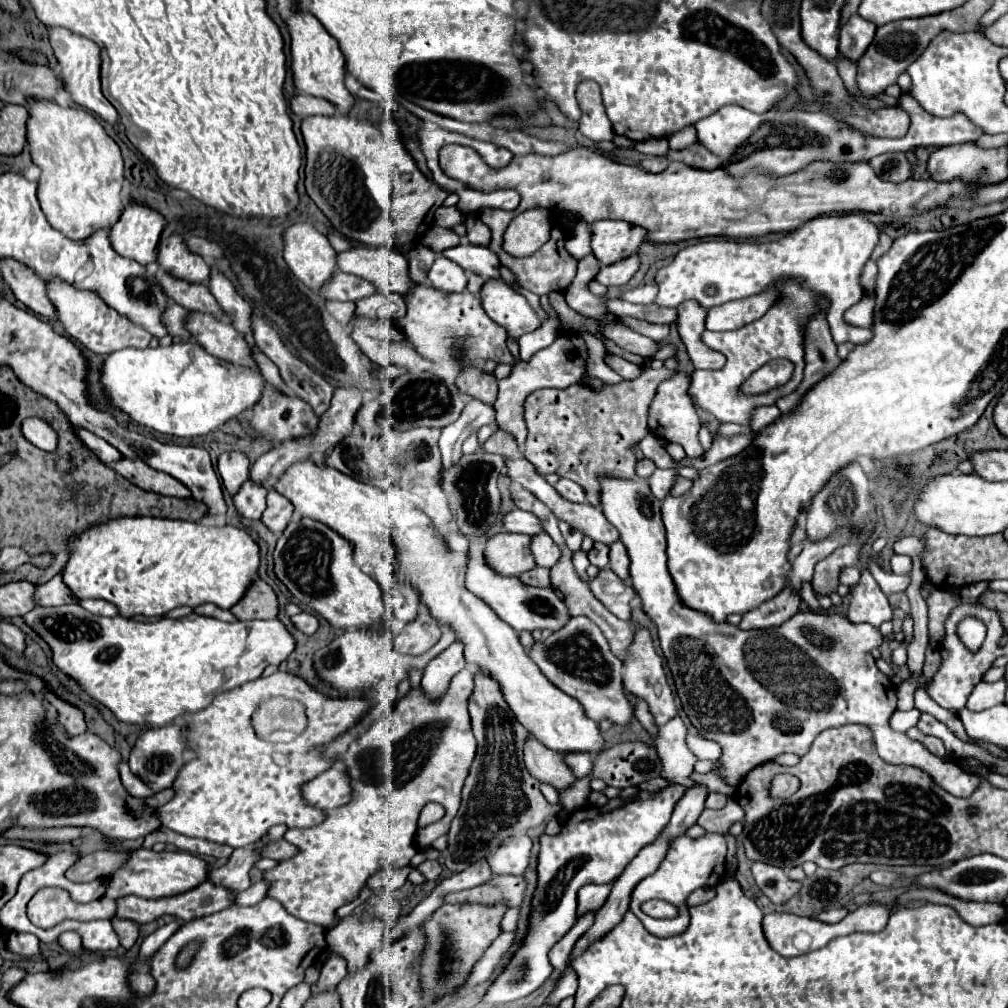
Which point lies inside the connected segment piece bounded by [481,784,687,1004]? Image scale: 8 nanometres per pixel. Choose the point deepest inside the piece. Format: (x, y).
(594, 846)

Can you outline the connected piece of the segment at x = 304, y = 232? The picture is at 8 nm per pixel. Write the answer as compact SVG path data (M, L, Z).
M297 222L291 224L285 230L285 250L283 250L283 258L287 260L291 272L295 272L295 276L307 284L307 288L311 288L313 292L317 292L319 288L323 288L339 270L337 266L337 252L333 250L333 246L329 244L329 240L319 234L311 222Z

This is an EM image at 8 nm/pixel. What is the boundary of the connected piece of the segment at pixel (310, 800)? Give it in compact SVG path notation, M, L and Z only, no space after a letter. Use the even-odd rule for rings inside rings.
M329 768L323 774L301 786L301 794L309 806L319 810L331 810L347 804L351 798L351 788L347 784L347 774L337 768Z

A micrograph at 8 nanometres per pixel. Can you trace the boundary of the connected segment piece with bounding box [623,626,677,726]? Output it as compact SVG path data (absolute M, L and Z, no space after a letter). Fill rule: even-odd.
M633 626L633 640L631 640L631 646L629 646L629 652L627 652L627 660L623 660L623 684L631 694L643 698L649 704L649 710L655 718L655 724L661 726L677 714L675 700L673 700L671 688L667 684L667 678L665 678L663 660L655 652L653 638L651 638L649 630L643 628L643 626Z

